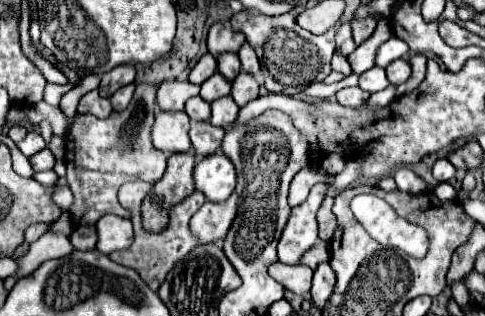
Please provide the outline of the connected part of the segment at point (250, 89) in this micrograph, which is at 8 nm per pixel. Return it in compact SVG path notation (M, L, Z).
M240 71L238 77L232 81L232 93L230 95L236 101L236 105L244 107L248 101L258 97L258 83L256 83L256 79L250 73Z

